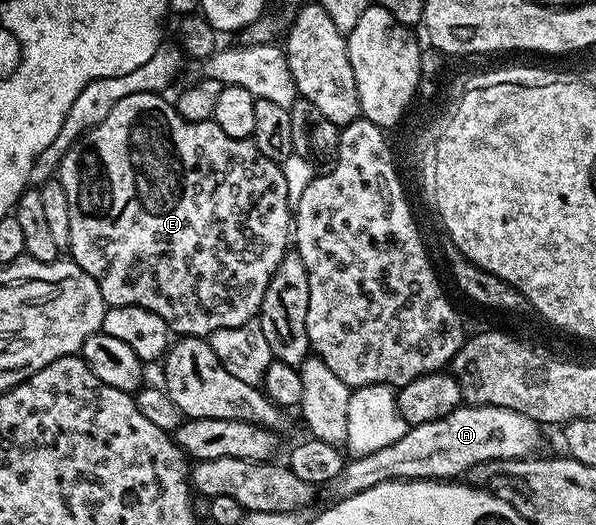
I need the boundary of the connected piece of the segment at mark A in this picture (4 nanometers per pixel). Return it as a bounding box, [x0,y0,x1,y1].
[333,404,540,494]

